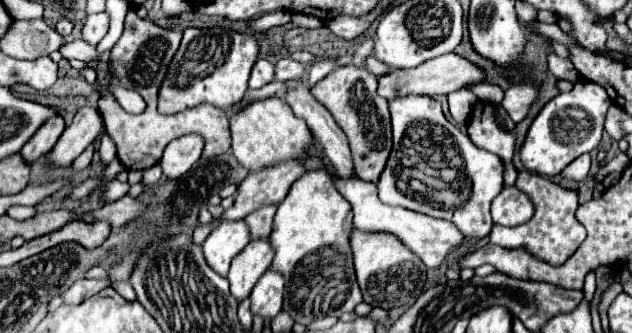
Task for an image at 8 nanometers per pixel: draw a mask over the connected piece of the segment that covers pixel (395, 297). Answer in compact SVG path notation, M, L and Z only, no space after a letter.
M353 230L351 236L353 248L353 262L355 274L363 292L363 300L371 306L379 306L383 310L399 308L399 306L413 306L415 300L421 296L425 286L425 264L413 256L413 252L397 240L389 232L361 232Z

